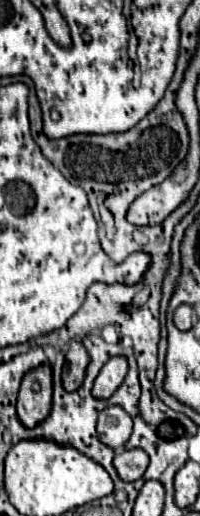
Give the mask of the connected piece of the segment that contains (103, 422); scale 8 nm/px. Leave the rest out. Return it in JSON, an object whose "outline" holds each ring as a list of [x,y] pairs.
{"outline":[[[119,405],[105,407],[99,415],[99,421],[97,421],[99,439],[101,439],[101,443],[109,445],[111,449],[121,447],[129,441],[131,427],[133,427],[133,419]]]}

